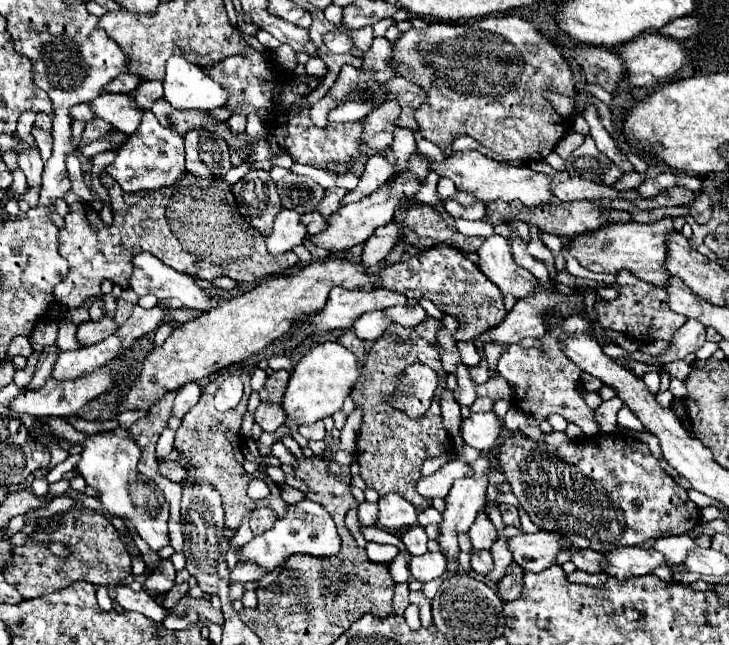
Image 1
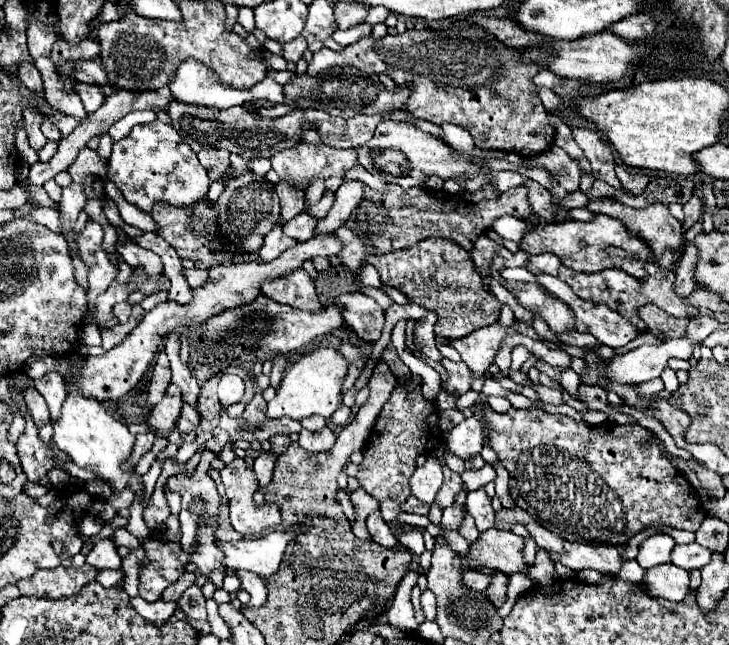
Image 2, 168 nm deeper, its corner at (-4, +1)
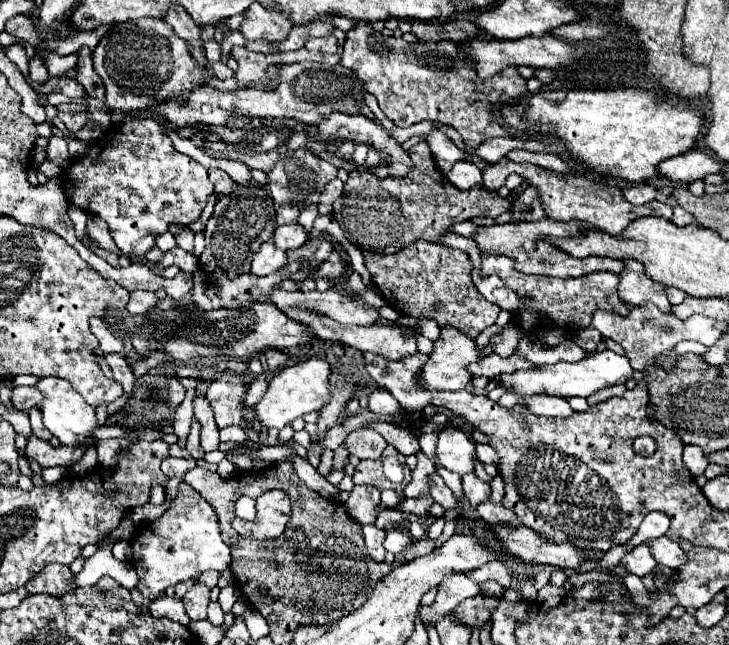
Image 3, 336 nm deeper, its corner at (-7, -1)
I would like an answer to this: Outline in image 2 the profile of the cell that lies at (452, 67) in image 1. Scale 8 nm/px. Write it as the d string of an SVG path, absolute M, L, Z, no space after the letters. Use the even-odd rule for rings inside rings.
M468 26L444 32L406 30L398 36L366 36L341 52L328 48L314 52L308 74L316 76L326 68L338 66L356 66L362 72L388 74L398 86L410 88L410 98L404 104L406 112L434 124L450 122L466 128L476 148L494 148L530 158L552 146L554 130L548 124L548 112L532 82L542 66L520 62L520 52L516 48L506 48L482 28Z

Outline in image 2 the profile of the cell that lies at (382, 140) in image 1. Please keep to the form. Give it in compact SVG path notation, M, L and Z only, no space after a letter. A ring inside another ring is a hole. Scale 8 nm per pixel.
M300 142L294 148L282 150L276 156L272 156L270 162L272 162L272 168L276 170L276 174L280 176L280 180L292 184L294 188L306 190L314 178L316 180L326 180L326 178L332 178L332 176L344 176L344 172L348 168L352 168L352 166L358 164L356 156L358 156L356 150L336 150L336 148L324 146L324 144L306 144L306 142Z

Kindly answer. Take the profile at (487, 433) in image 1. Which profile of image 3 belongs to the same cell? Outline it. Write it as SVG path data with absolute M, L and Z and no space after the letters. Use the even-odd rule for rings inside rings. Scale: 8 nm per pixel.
M445 428L439 432L437 460L459 476L475 472L475 440L461 428Z

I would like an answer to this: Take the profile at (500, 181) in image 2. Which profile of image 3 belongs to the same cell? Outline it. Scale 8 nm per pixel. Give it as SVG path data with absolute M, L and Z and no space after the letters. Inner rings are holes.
M457 162L451 172L447 174L447 178L459 188L459 190L469 190L473 186L481 186L483 184L483 174L481 170L473 164L473 162Z

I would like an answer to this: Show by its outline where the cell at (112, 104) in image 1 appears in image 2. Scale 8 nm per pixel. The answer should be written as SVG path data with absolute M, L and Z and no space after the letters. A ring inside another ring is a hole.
M78 82L78 92L76 94L80 96L80 100L82 100L82 104L84 104L84 108L86 108L88 114L96 112L104 104L104 98L106 98L100 86L82 84L82 82Z

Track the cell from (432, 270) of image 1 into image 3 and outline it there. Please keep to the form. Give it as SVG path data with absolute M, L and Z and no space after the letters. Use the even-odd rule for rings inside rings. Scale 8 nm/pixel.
M417 240L397 254L385 256L365 250L363 258L387 304L405 316L433 318L439 326L453 326L469 338L477 338L485 328L495 324L501 312L497 304L485 300L475 288L471 280L473 264L463 250Z

